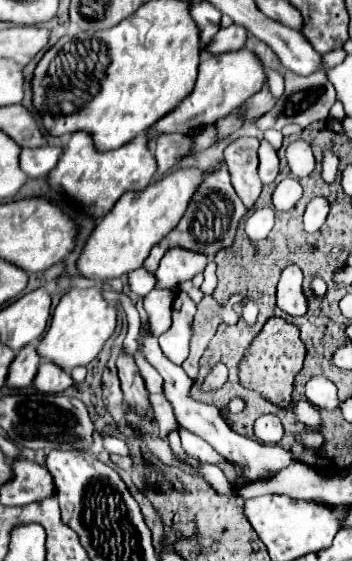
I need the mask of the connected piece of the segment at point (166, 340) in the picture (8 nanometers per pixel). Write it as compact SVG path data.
M178 294L178 300L172 304L172 326L166 334L158 338L158 344L166 358L174 364L182 364L190 354L192 322L194 322L194 302L186 294Z

